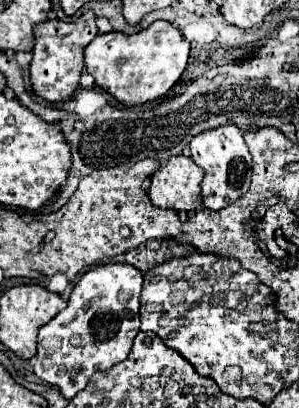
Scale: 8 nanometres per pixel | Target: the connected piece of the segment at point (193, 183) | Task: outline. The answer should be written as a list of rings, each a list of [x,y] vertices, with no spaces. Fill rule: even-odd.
[[[175,155],[169,157],[169,161],[157,169],[151,177],[151,187],[149,187],[149,197],[151,203],[157,207],[169,207],[175,211],[197,211],[201,209],[201,189],[199,183],[203,181],[203,171],[195,165],[191,157],[185,155]]]

